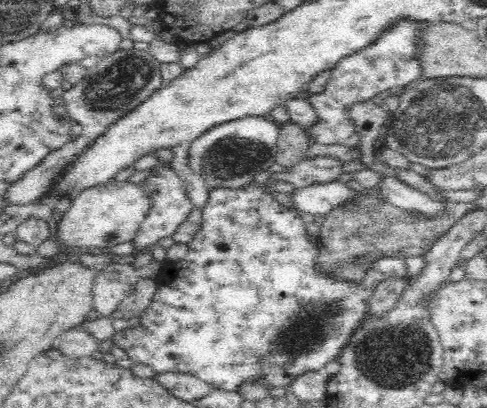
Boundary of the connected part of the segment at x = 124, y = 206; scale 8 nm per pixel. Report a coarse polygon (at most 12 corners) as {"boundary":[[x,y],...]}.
{"boundary":[[109,180],[78,191],[56,244],[133,241],[149,210],[143,185]]}

